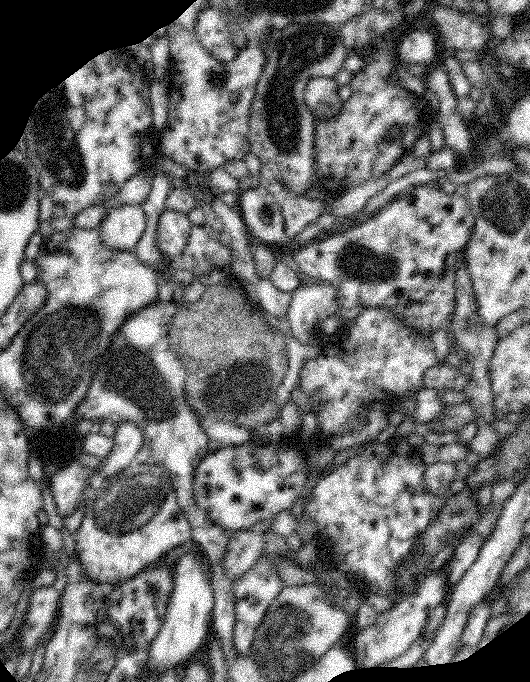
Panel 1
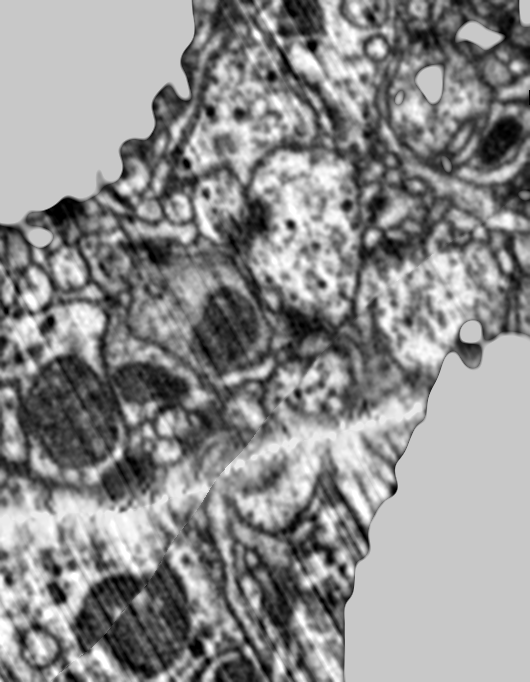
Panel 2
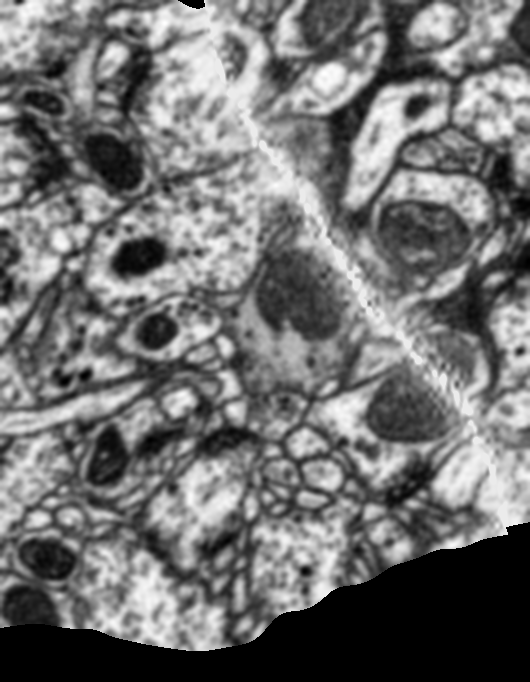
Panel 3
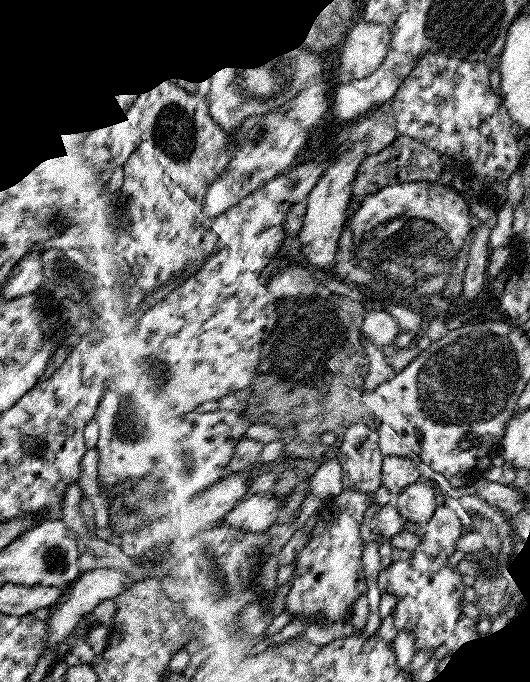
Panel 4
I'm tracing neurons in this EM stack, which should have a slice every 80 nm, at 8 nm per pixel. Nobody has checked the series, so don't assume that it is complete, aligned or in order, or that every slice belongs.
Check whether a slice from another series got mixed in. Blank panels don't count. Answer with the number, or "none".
none

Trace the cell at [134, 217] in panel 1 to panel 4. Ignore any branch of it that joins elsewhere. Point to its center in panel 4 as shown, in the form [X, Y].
[417, 503]

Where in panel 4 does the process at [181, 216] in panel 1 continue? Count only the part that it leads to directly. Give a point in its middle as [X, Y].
[395, 473]

